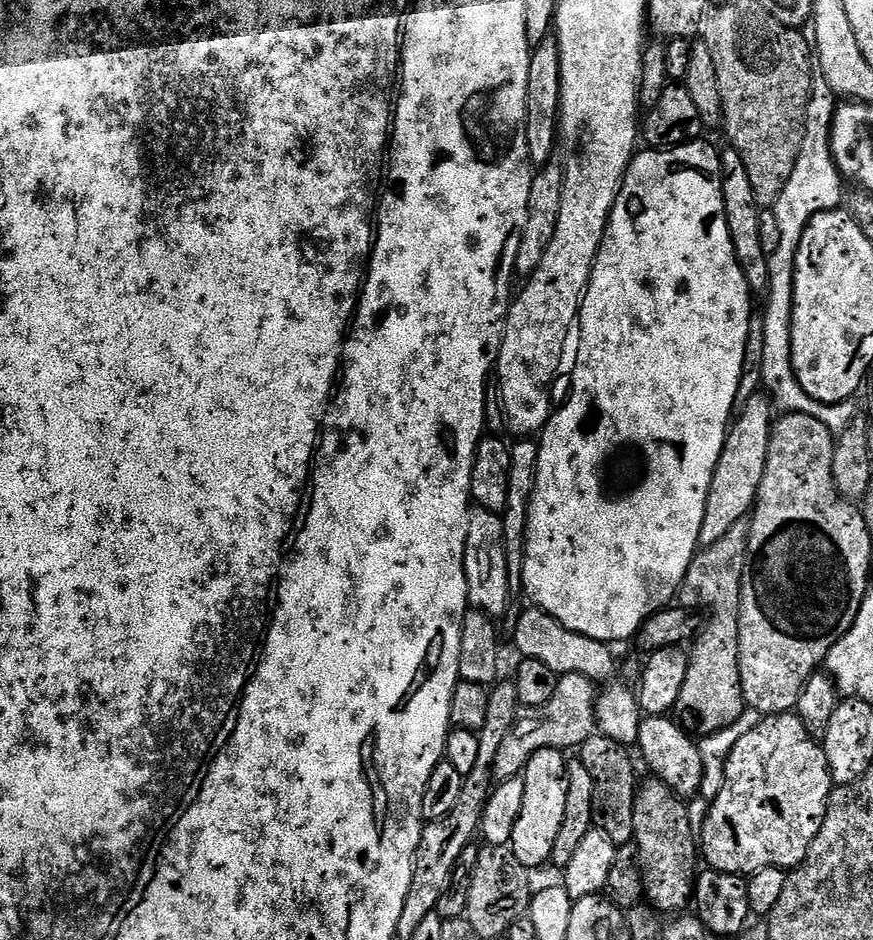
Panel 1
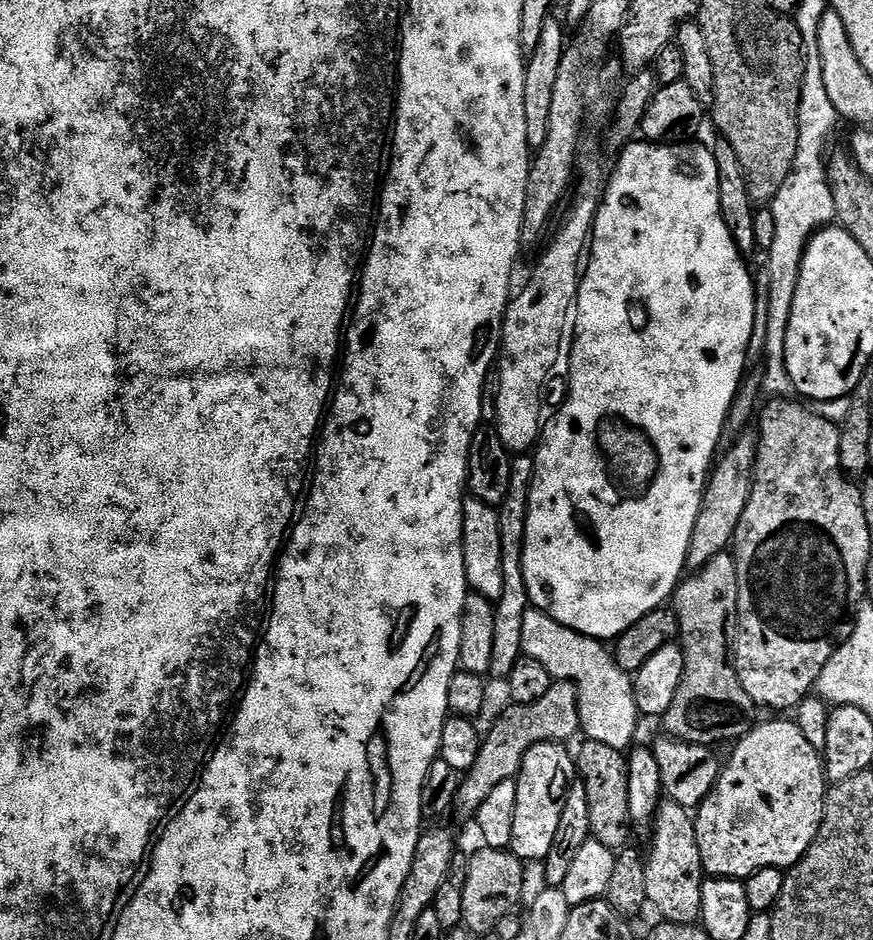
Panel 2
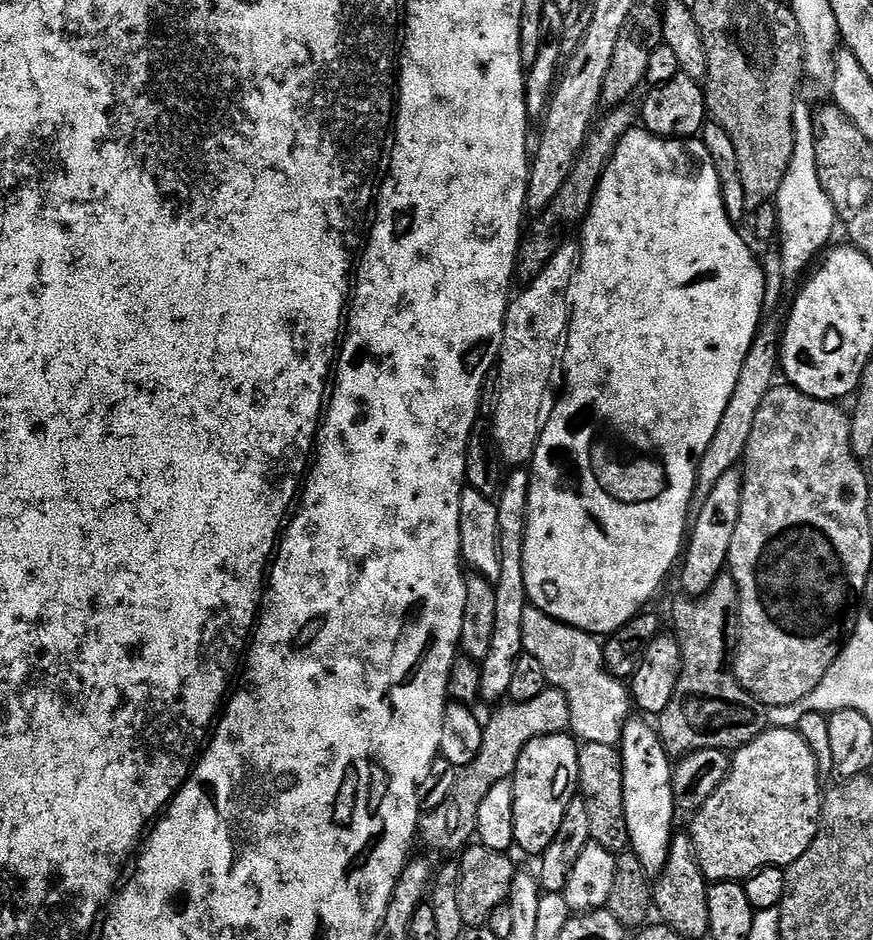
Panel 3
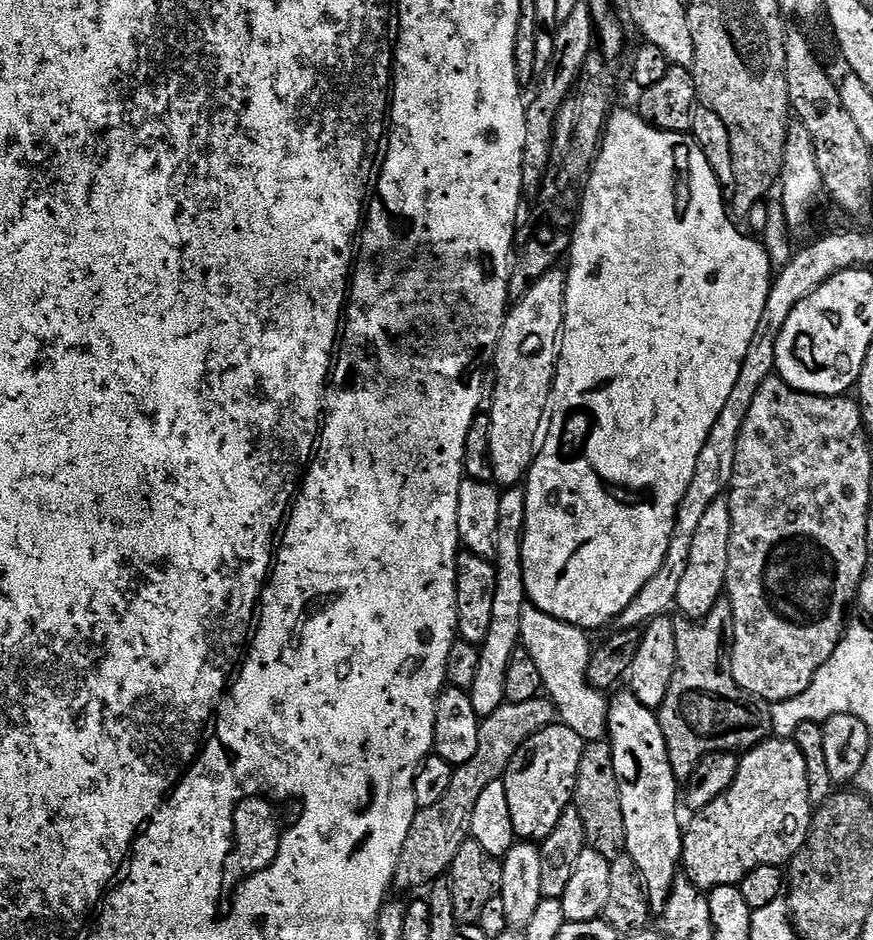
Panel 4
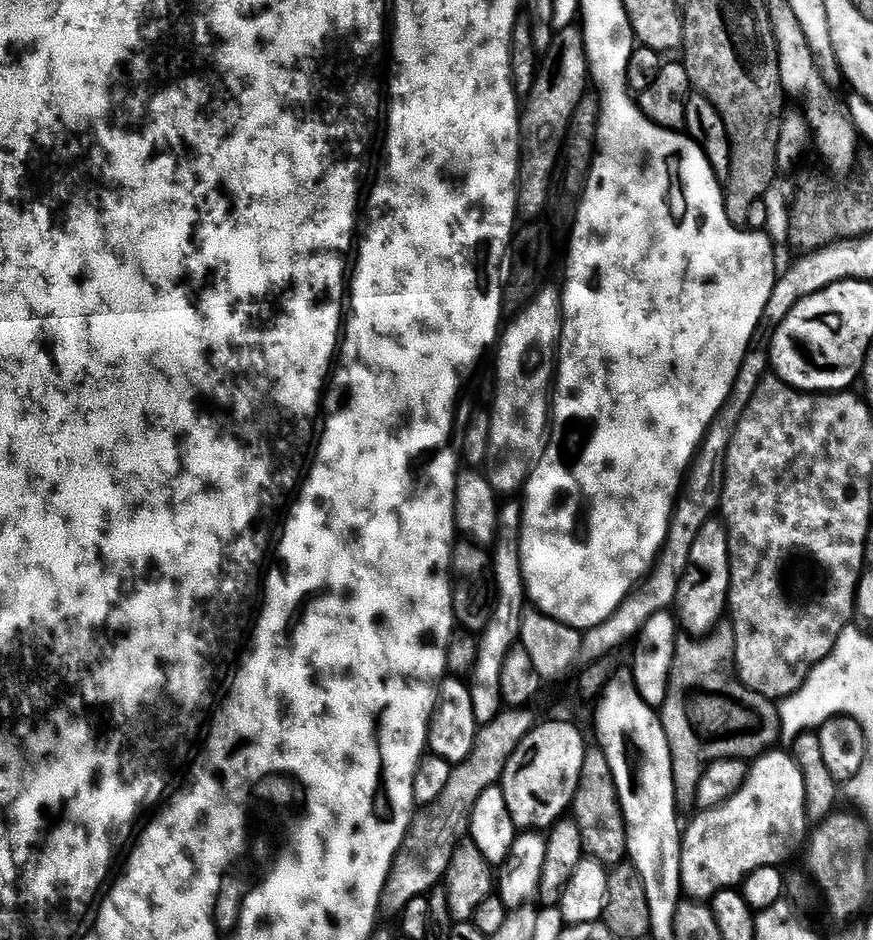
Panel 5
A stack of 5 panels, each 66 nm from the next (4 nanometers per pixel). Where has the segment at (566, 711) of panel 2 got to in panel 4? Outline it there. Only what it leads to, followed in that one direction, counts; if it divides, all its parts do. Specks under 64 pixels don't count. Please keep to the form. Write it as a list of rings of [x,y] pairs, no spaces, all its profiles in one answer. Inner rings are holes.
[[[537,698],[517,704],[505,702],[498,710],[494,710],[494,714],[479,721],[478,750],[475,751],[474,758],[453,771],[450,786],[446,789],[446,794],[442,794],[440,801],[434,802],[434,806],[426,806],[417,811],[406,834],[402,854],[398,858],[394,881],[397,889],[420,888],[423,884],[424,888],[449,871],[458,850],[470,838],[471,819],[474,818],[475,806],[482,790],[495,780],[503,780],[518,748],[535,732],[552,726],[557,720],[557,705],[551,699]]]

